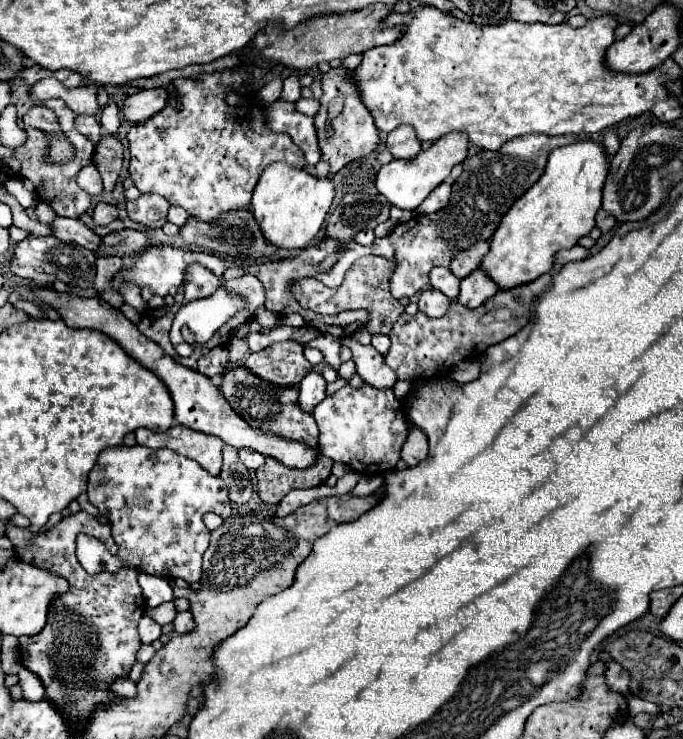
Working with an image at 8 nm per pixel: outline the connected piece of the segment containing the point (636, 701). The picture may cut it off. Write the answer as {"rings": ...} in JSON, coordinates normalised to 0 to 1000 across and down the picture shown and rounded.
{"rings":[[[921,942],[918,950],[921,950],[921,966],[924,966],[924,969],[927,969],[927,966],[936,966],[936,963],[950,963],[950,966],[959,966],[959,969],[968,966],[968,961],[965,961],[962,955],[956,955],[953,950],[939,947],[939,945],[933,945],[933,942]]]}

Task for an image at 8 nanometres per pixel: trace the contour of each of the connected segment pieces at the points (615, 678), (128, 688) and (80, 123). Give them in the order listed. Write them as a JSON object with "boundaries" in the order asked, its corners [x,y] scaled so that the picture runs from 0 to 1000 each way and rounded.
{"boundaries":[[[[889,896],[889,907],[886,907],[886,915],[889,915],[889,926],[895,934],[903,934],[915,942],[921,942],[921,912],[915,909],[915,904],[906,899],[906,896]]],[[[177,917],[177,920],[165,920],[163,934],[168,939],[183,939],[183,942],[195,942],[198,939],[198,923],[189,917]]],[[[124,154],[110,157],[110,173],[113,173],[122,184],[127,184],[136,195],[139,195],[142,187],[148,187],[148,181],[151,181],[148,168],[142,165],[139,157],[124,157]]]]}

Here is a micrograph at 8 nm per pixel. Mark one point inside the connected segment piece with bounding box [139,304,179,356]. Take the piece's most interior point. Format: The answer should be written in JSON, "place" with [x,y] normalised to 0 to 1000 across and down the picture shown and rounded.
{"place":[227,437]}

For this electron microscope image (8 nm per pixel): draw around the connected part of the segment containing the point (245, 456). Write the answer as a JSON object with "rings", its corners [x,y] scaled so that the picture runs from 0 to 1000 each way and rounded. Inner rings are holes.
{"rings":[[[350,606],[350,620],[365,636],[376,636],[382,631],[382,625],[388,622],[385,614],[379,614],[373,609],[365,609],[365,606]]]}

